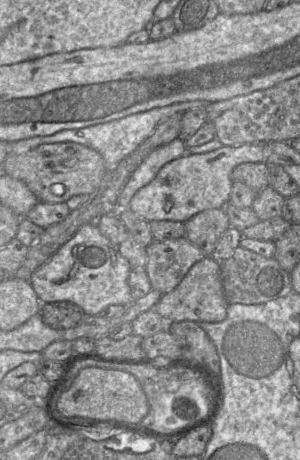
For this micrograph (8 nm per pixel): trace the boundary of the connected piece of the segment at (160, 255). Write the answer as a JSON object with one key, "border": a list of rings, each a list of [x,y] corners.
{"border":[[[187,238],[153,241],[146,247],[146,273],[152,289],[166,294],[174,290],[205,253]]]}

